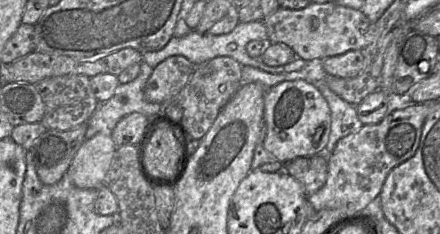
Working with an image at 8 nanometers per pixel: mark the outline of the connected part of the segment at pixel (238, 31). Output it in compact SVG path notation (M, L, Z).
M255 21L243 23L239 22L237 26L228 34L223 35L211 35L211 34L199 34L196 31L190 31L187 35L182 37L172 37L171 40L158 51L150 51L143 54L144 63L148 64L152 68L164 61L170 56L182 55L187 58L191 63L195 65L204 64L216 57L227 56L238 61L242 66L252 66L265 72L273 74L287 74L301 70L307 65L306 60L297 56L292 62L283 66L268 66L260 57L250 57L246 50L246 45L253 40L267 41L268 34L263 22Z

